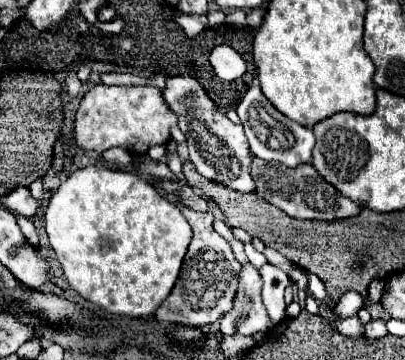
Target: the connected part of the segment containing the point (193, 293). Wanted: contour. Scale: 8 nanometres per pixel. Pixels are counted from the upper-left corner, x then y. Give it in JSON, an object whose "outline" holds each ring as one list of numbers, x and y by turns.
{"outline":[[161,190,161,194,183,210,183,216,187,216,187,222,193,228,193,240,189,244,189,250,187,250,183,266,181,266,181,274,179,274,169,298,165,298,161,308,157,308,153,318,161,324,183,324,183,326,203,328,203,326,219,320,227,310,231,310,233,296,237,290,237,274,239,274,241,266,235,260,229,242,213,230,213,214,193,212,193,210,181,206,181,202,175,194,169,194,163,190]]}

